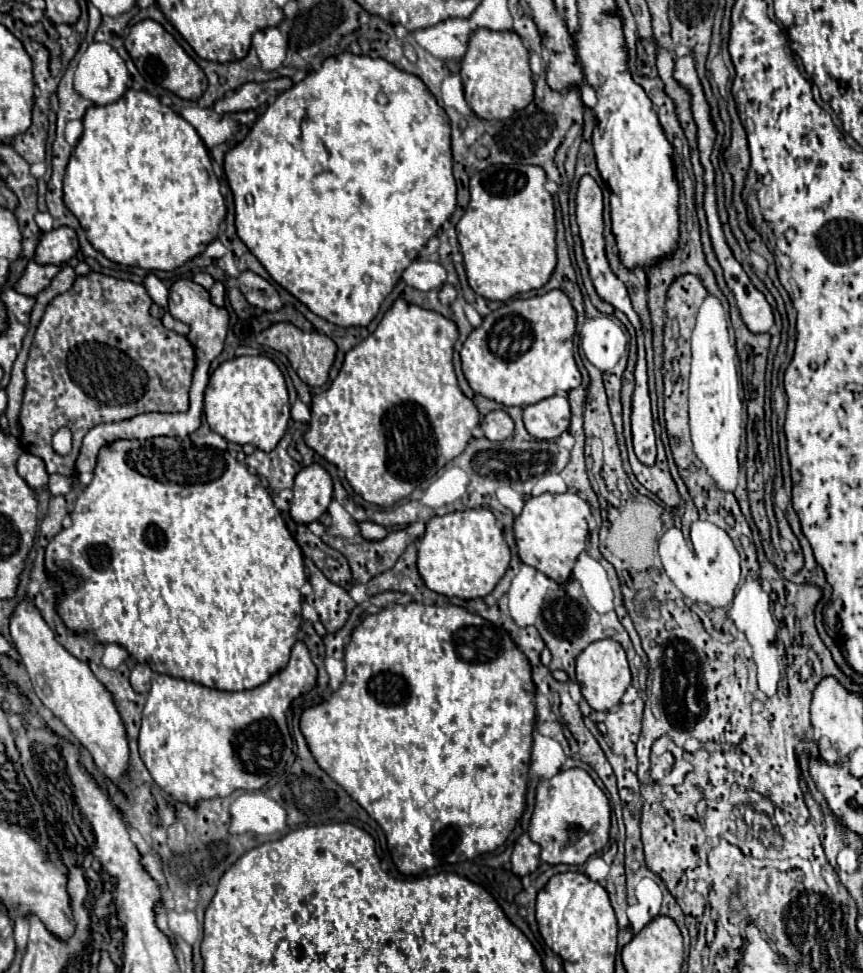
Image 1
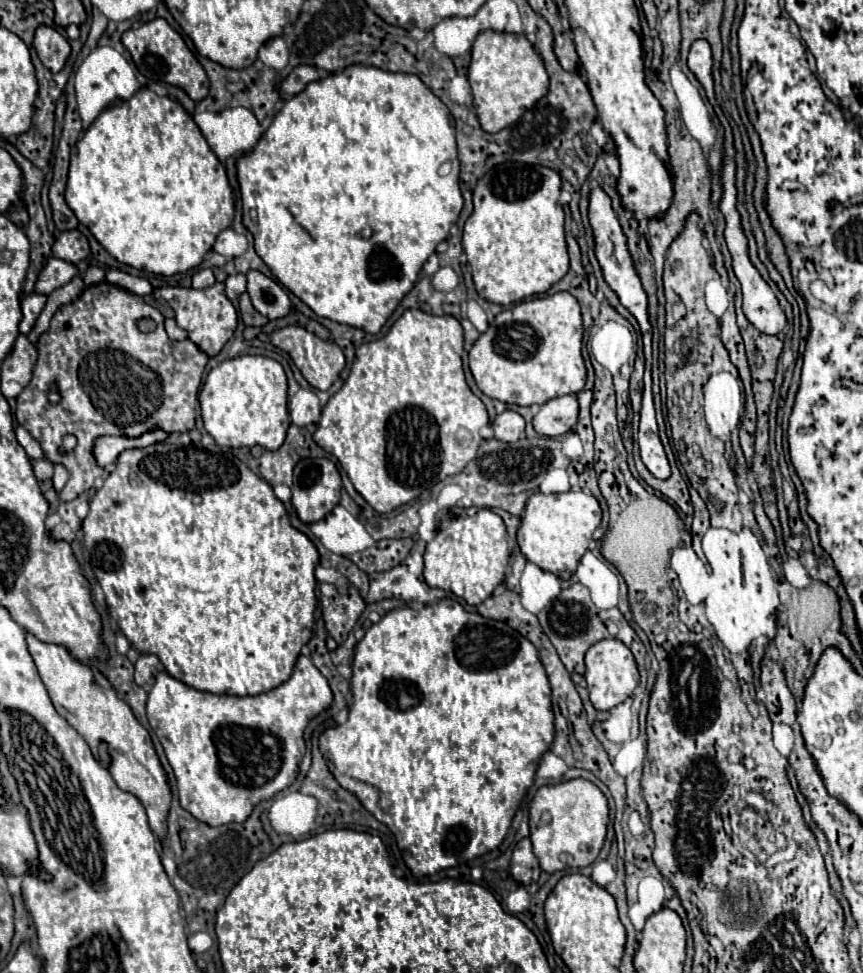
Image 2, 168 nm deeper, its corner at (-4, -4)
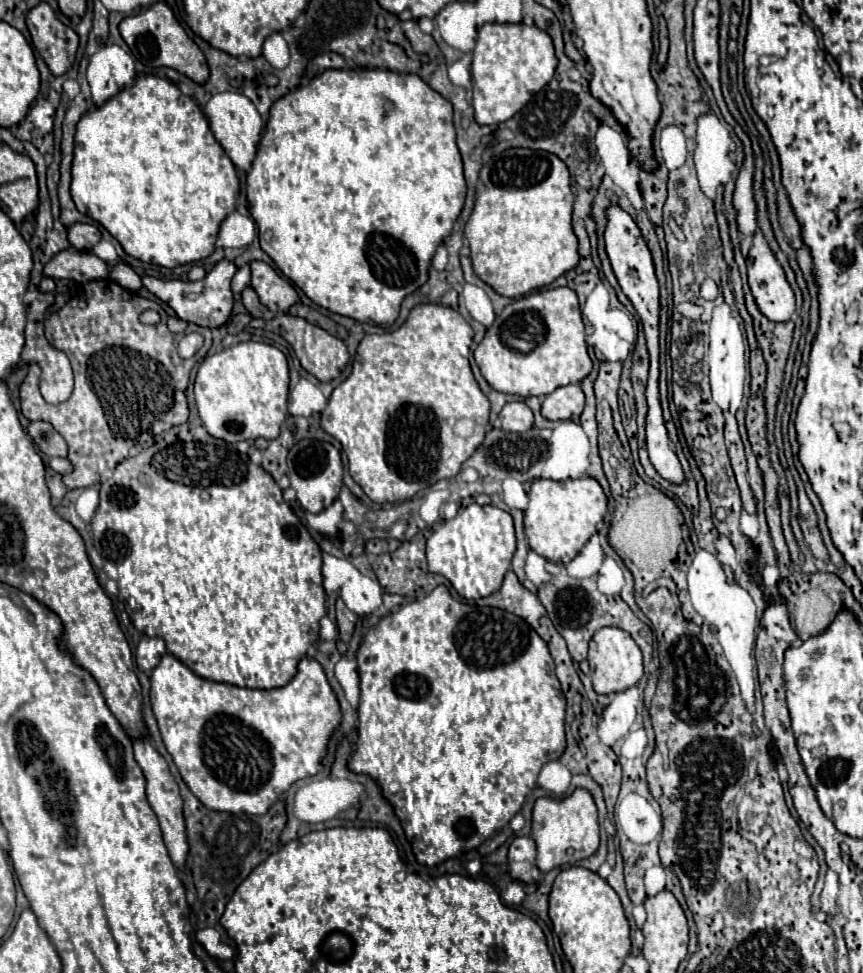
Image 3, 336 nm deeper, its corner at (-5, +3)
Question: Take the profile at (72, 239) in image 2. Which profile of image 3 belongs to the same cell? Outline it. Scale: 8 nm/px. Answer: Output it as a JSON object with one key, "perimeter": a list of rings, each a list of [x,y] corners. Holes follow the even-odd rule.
{"perimeter":[[[74,224],[68,228],[68,240],[76,250],[92,250],[102,240],[102,234],[92,224]]]}

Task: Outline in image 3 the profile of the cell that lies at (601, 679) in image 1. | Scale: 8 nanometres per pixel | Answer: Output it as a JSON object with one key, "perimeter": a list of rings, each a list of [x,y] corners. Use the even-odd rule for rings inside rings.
{"perimeter":[[[602,628],[598,630],[592,640],[590,640],[590,652],[588,652],[588,662],[590,662],[590,678],[594,684],[594,690],[598,694],[612,694],[612,692],[622,692],[642,678],[642,652],[638,644],[632,640],[632,636],[620,628]]]}

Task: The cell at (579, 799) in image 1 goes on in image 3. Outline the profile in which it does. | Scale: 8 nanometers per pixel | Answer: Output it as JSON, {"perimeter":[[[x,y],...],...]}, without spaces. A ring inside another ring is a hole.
{"perimeter":[[[574,790],[574,794],[554,800],[554,798],[538,798],[534,804],[532,816],[532,834],[538,846],[536,866],[540,872],[550,872],[556,866],[570,864],[582,858],[592,856],[600,844],[600,830],[598,830],[598,812],[596,804],[588,790]]]}

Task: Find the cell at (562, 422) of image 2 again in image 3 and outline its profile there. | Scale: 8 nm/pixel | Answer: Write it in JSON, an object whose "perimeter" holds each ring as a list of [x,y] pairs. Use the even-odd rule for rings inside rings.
{"perimeter":[[[568,384],[556,388],[542,402],[542,416],[548,420],[578,418],[584,408],[584,392],[580,384]]]}

